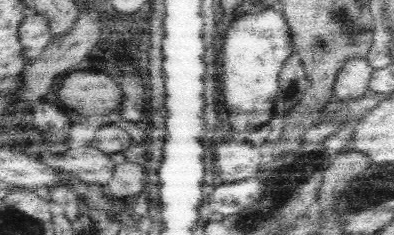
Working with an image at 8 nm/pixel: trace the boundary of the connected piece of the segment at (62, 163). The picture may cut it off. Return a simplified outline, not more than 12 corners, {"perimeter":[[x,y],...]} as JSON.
{"perimeter":[[91,146],[39,160],[88,185],[106,186],[111,156]]}

